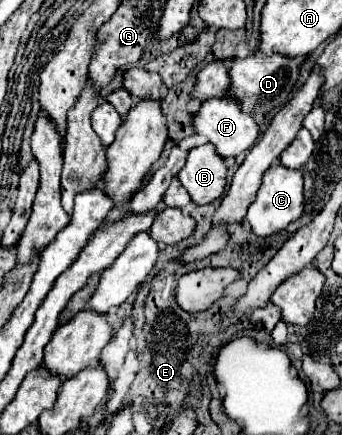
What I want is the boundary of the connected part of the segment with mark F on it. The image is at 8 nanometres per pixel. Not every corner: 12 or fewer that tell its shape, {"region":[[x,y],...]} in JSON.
{"region":[[233,98],[203,102],[191,126],[221,158],[247,152],[259,136]]}

